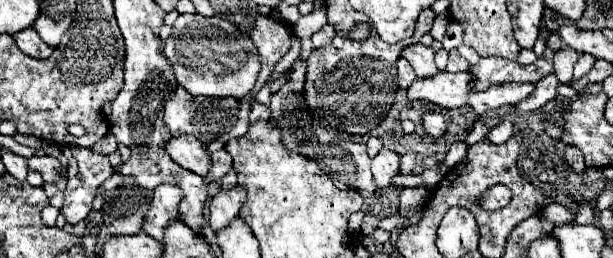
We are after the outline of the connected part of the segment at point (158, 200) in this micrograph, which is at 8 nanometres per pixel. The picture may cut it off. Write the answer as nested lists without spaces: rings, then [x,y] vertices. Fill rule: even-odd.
[[[160,184],[154,190],[152,206],[144,220],[144,232],[162,242],[166,224],[178,218],[178,204],[182,202],[182,190],[172,184]]]

